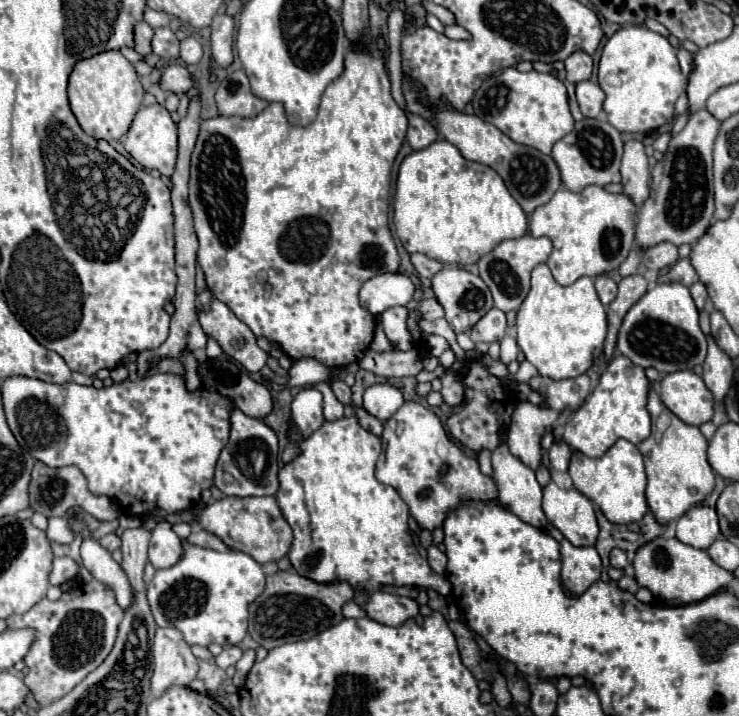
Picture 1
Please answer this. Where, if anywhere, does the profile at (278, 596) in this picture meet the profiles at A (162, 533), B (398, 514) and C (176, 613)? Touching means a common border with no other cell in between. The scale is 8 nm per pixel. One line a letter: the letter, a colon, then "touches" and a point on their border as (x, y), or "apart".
A: apart
B: touches (320, 582)
C: touches (252, 602)

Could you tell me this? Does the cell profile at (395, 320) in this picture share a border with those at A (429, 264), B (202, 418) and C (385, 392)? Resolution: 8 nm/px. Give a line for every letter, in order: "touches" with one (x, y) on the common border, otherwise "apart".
A: apart
B: apart
C: apart

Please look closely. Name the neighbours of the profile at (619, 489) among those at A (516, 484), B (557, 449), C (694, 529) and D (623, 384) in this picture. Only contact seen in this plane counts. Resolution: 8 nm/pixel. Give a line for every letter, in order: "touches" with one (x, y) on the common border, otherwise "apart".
A: apart
B: touches (569, 461)
C: apart
D: touches (607, 449)

